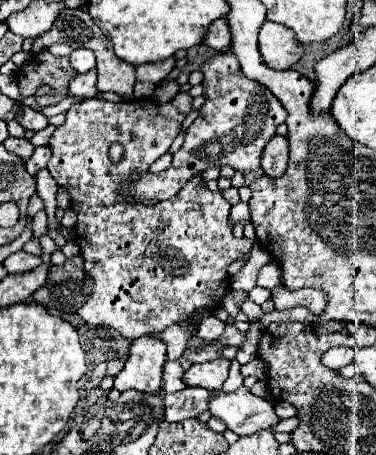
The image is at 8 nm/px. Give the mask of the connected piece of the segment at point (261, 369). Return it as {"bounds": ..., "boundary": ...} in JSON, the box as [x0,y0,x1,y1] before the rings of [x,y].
{"bounds":[240,357,267,380],"boundary":[[[255,357],[252,363],[246,363],[246,365],[240,367],[240,373],[242,373],[244,377],[255,376],[259,380],[264,380],[267,374],[266,363],[262,363],[259,357]]]}

